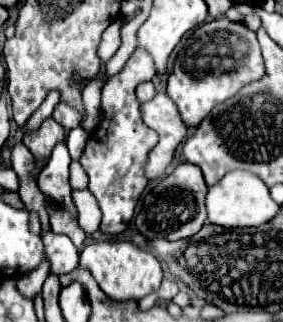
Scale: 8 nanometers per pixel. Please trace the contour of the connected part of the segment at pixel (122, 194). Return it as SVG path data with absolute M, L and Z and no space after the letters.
M137 48L127 60L125 68L119 74L111 76L103 86L103 98L101 98L103 120L99 122L95 132L91 132L83 156L79 160L89 176L89 190L97 198L103 212L101 220L103 234L121 234L129 226L137 200L147 186L145 162L147 154L157 144L159 136L157 132L153 132L143 124L135 88L141 82L153 80L153 76L155 76L153 60L149 60L149 56L145 56L145 52Z

